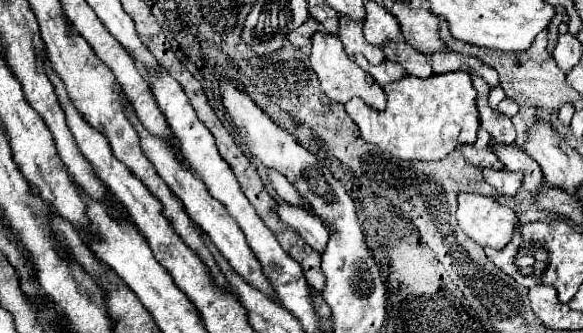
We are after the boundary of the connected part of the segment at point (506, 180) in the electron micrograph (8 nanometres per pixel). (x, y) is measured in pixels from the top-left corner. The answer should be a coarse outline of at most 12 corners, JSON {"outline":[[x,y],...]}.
{"outline":[[483,169],[483,177],[501,195],[517,195],[521,173]]}

